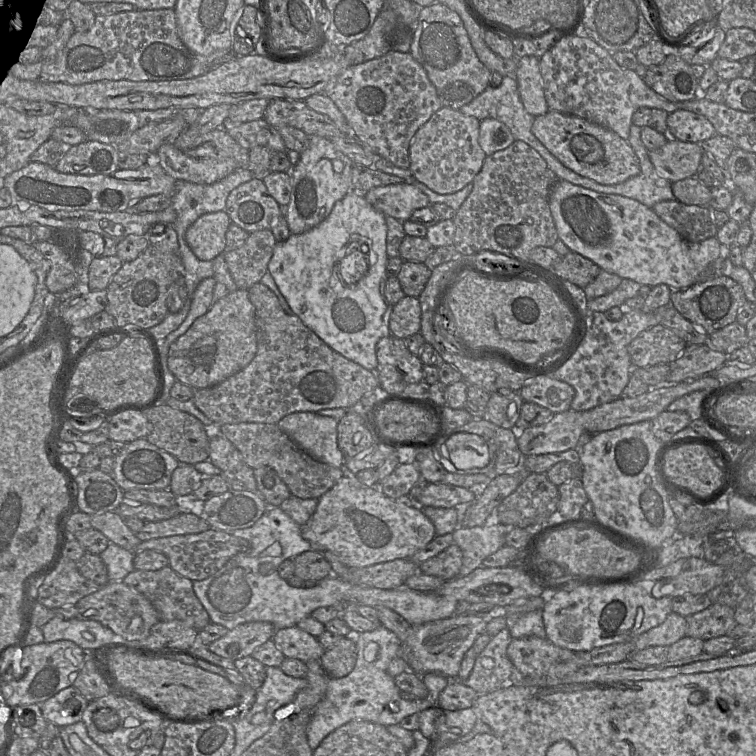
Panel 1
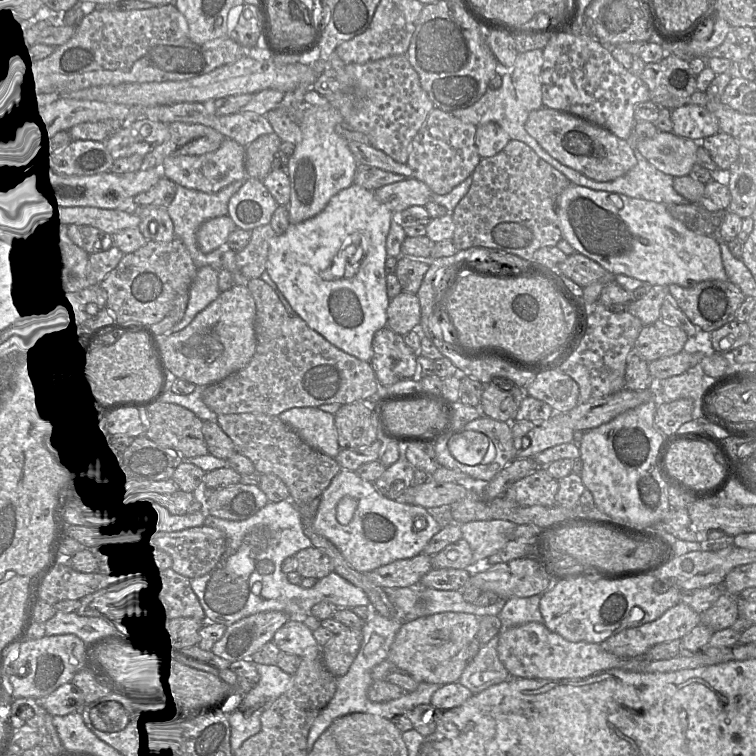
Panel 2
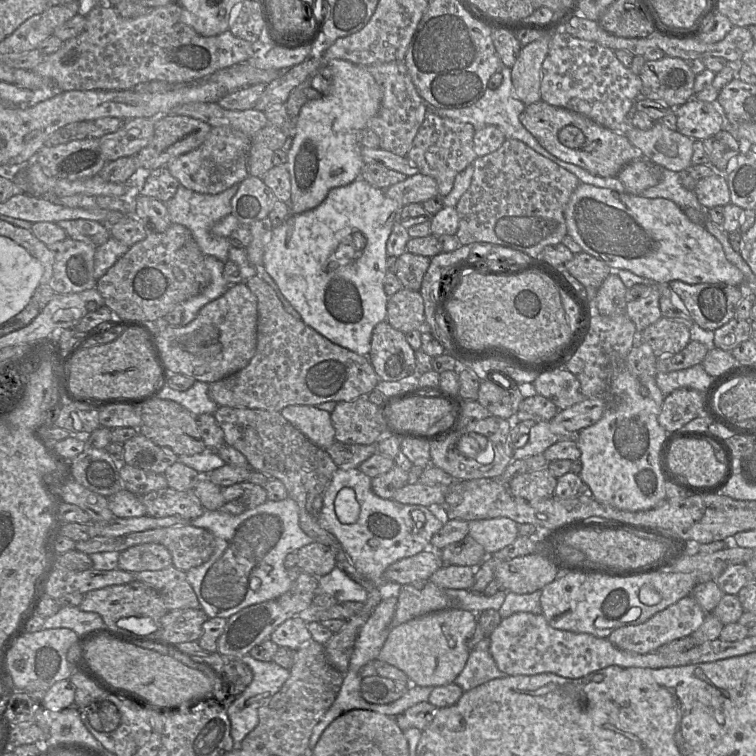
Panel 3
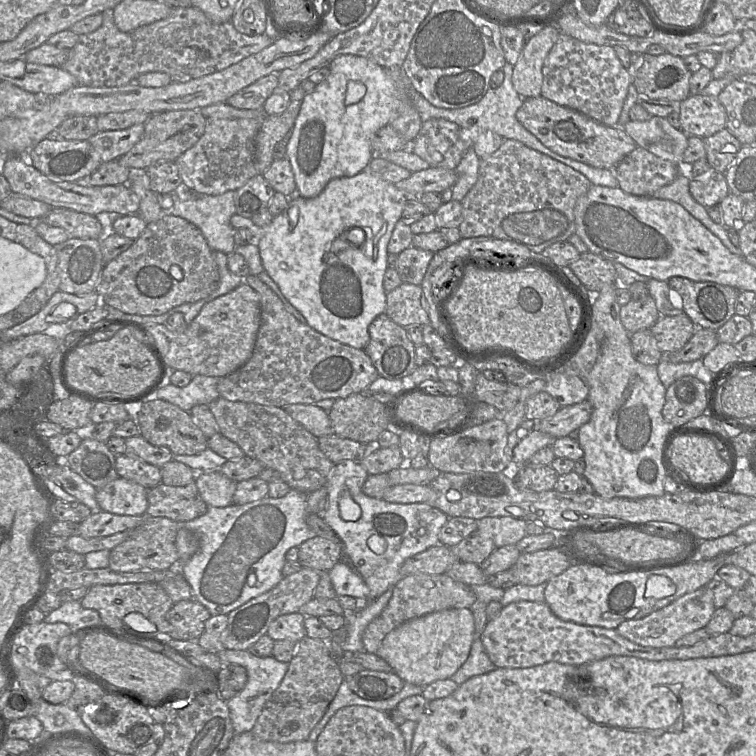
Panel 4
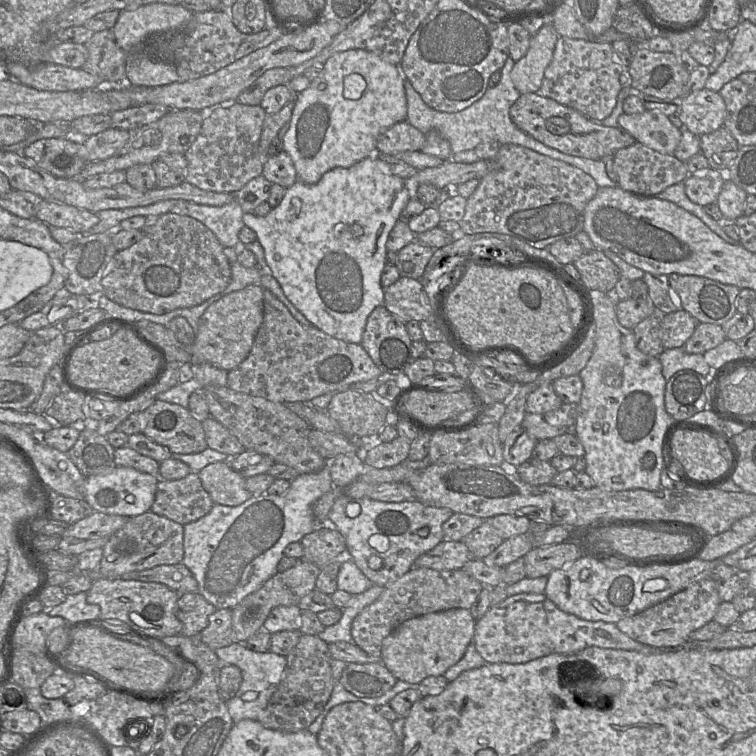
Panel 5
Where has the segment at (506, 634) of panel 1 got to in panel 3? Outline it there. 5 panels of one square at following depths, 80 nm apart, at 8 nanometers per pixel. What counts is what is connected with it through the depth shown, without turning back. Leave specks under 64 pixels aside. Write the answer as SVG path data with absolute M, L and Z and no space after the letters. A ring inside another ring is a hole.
M483 638L471 649L468 660L453 682L468 691L492 679L505 676L490 652L490 638Z

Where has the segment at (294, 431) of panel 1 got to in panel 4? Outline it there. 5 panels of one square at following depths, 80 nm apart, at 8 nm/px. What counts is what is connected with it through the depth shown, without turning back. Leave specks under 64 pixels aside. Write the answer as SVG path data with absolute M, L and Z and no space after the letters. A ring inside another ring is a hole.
M291 404L283 408L316 438L334 433L328 412L314 404Z

